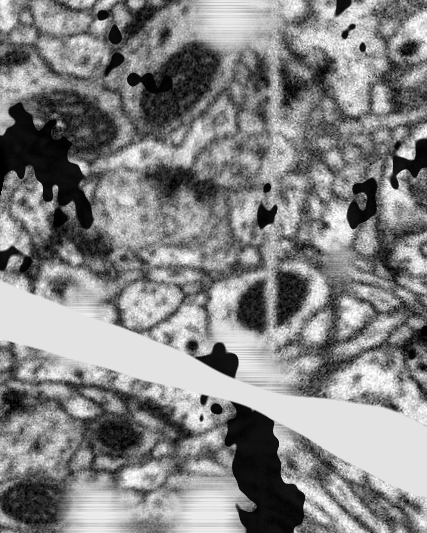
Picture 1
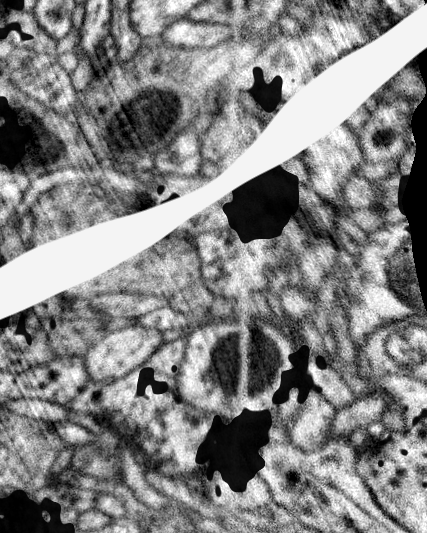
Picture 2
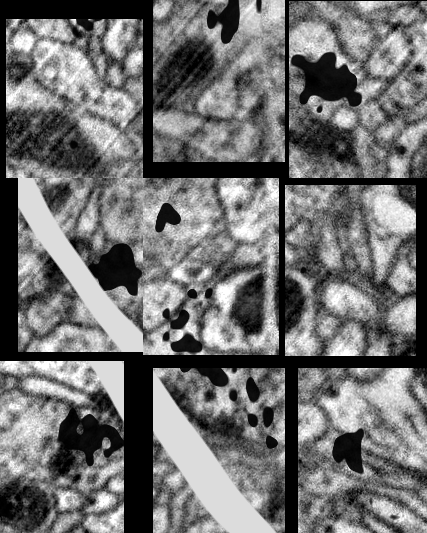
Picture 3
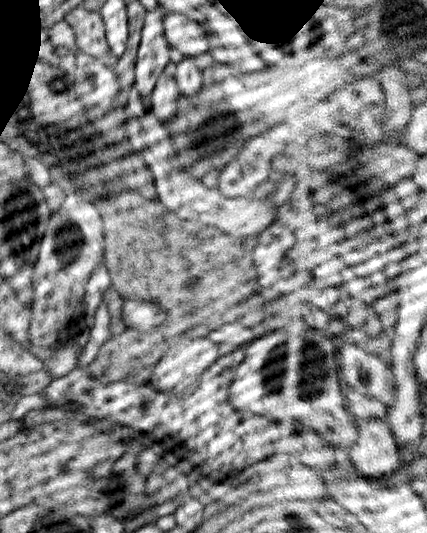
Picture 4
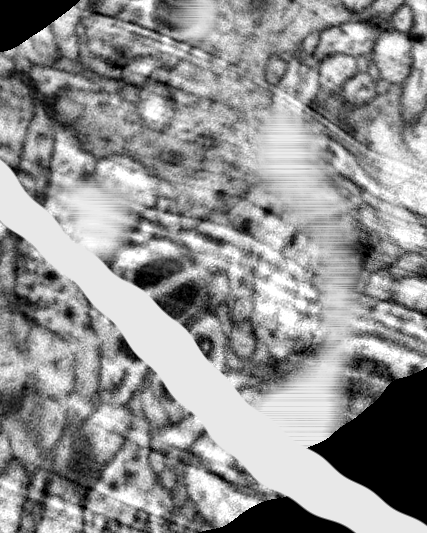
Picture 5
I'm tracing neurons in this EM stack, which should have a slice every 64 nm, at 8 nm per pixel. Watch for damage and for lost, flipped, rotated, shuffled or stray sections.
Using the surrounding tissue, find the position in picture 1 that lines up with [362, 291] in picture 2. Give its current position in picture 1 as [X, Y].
[388, 211]

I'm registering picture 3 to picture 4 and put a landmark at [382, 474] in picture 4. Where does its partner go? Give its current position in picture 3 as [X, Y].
[376, 385]

